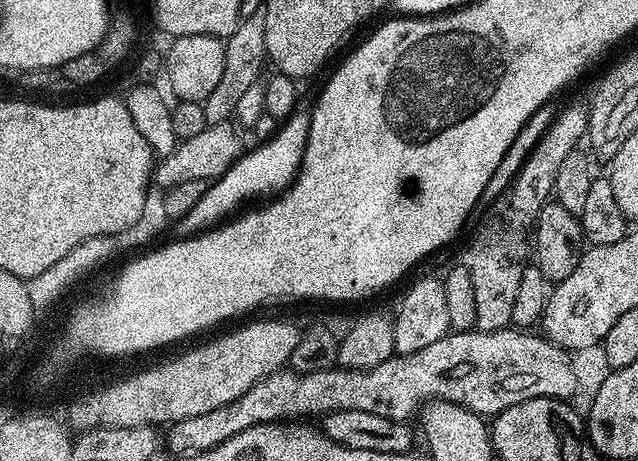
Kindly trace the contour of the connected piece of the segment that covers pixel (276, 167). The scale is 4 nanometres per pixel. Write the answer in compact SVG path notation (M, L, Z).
M299 102L295 112L285 118L284 124L277 130L275 136L266 142L257 144L256 149L250 152L247 150L241 154L239 160L232 164L223 176L209 184L198 203L182 218L175 220L176 235L186 239L207 232L218 222L231 216L230 213L242 203L262 195L266 195L265 197L276 195L287 189L294 182L296 174L299 173L301 160L304 157L309 125L312 122L312 114L309 109L308 103Z

